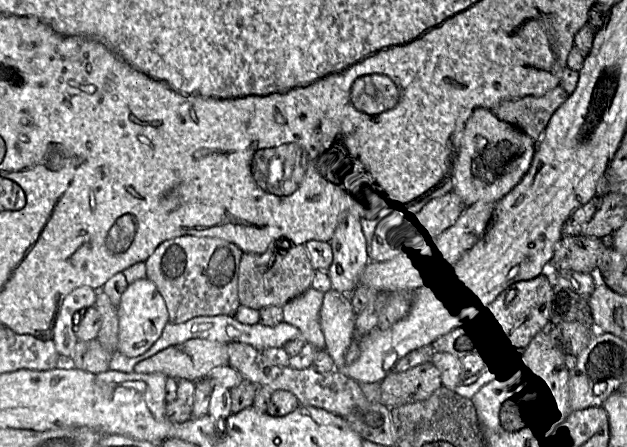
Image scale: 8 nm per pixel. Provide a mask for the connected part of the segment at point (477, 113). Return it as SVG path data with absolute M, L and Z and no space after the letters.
M478 107L474 109L470 117L466 121L463 134L461 137L459 149L453 161L452 174L451 174L451 180L453 182L453 192L455 192L462 199L466 207L471 206L472 204L477 202L496 203L508 192L510 192L521 181L521 179L526 174L526 172L528 171L531 165L532 159L536 151L536 147L537 147L537 142L533 140L529 135L527 135L517 127L500 120L495 114L493 114L491 110L482 107Z

